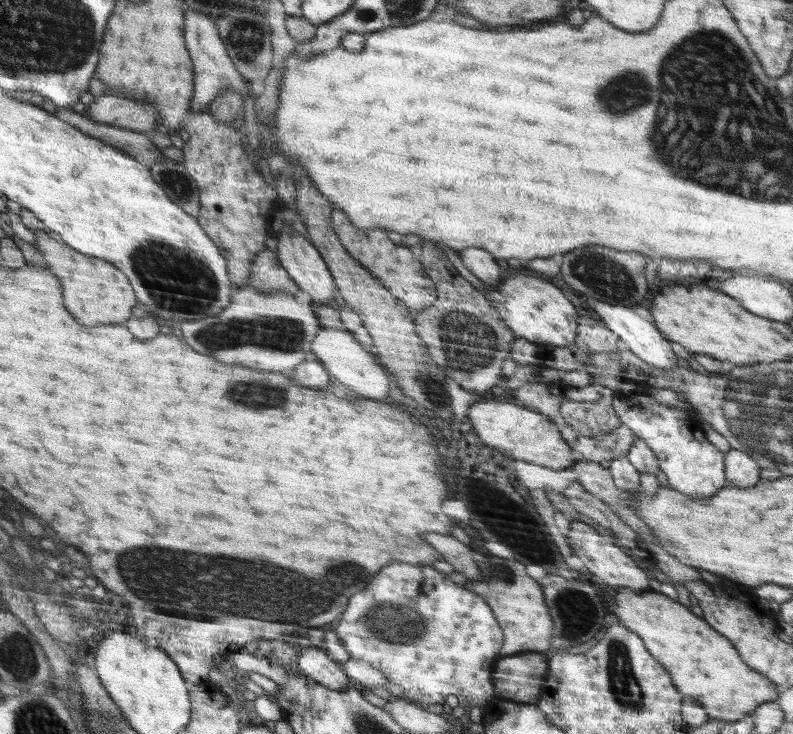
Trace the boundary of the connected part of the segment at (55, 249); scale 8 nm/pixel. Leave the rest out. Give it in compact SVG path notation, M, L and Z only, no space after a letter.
M37 230L37 232L35 248L48 264L48 268L54 274L58 274L58 278L62 278L62 286L66 286L66 310L70 310L70 314L74 314L78 322L86 326L96 326L96 324L122 324L130 318L136 298L126 276L116 266L96 257L92 260L90 255L70 248L49 230Z

